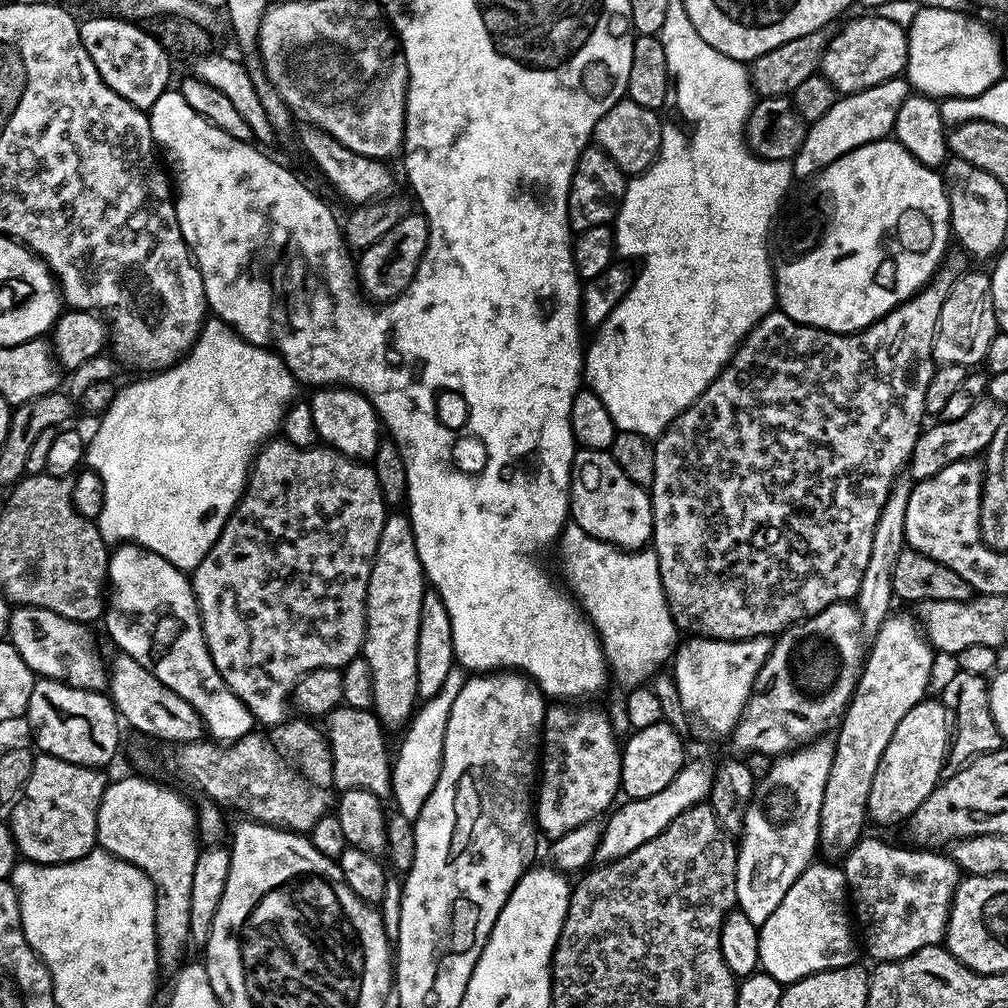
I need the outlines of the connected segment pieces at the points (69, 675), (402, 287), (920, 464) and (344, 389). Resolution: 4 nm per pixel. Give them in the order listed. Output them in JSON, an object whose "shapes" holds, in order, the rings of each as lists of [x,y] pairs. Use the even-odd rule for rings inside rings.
{"shapes":[[[[16,606],[11,609],[7,639],[22,654],[22,662],[30,666],[37,677],[46,680],[63,680],[75,688],[100,690],[107,685],[109,673],[106,660],[100,657],[89,629],[70,618],[62,618],[50,610]]],[[[409,211],[394,230],[386,230],[374,246],[363,249],[358,256],[358,284],[363,295],[373,302],[387,302],[405,292],[418,270],[428,245],[428,219],[419,211]]],[[[985,398],[978,401],[968,413],[962,414],[962,418],[936,422],[940,424],[934,425],[933,428],[925,427],[917,438],[910,457],[911,479],[919,482],[938,474],[938,470],[954,462],[979,457],[987,449],[994,434],[998,434],[998,426],[1002,426],[1005,419],[1005,409],[995,400]]],[[[324,386],[313,392],[316,393],[310,396],[310,403],[317,437],[344,456],[361,462],[371,461],[382,441],[382,425],[368,397],[347,386]]]]}

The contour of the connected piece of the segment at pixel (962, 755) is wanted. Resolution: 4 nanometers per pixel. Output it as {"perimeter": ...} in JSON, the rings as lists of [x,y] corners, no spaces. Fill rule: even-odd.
{"perimeter":[[[961,670],[954,672],[948,680],[948,685],[944,688],[944,693],[942,693],[943,701],[954,717],[950,724],[952,733],[943,771],[945,777],[959,772],[973,758],[982,756],[986,752],[996,752],[1002,747],[1000,732],[990,714],[989,681],[978,673]]]}

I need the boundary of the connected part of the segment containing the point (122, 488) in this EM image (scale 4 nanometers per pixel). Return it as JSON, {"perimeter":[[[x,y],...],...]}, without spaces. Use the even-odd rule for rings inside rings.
{"perimeter":[[[219,318],[205,319],[196,343],[188,349],[183,358],[169,368],[145,376],[148,376],[145,380],[136,380],[133,384],[128,384],[125,388],[121,387],[117,391],[112,405],[99,417],[100,425],[97,426],[96,433],[90,436],[86,444],[87,467],[99,474],[104,487],[104,501],[98,517],[98,527],[108,545],[119,546],[125,542],[136,544],[140,548],[166,558],[166,562],[170,562],[181,572],[190,574],[200,565],[202,558],[206,558],[206,554],[222,534],[230,514],[244,494],[244,486],[248,482],[252,462],[257,452],[277,435],[284,418],[284,411],[288,409],[289,404],[293,403],[297,395],[295,392],[298,381],[275,351],[242,339],[230,325]]]}

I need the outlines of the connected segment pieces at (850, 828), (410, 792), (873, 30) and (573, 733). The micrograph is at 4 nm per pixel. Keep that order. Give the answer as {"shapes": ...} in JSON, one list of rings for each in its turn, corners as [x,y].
{"shapes":[[[[889,615],[876,635],[871,637],[870,647],[866,652],[866,659],[861,667],[860,676],[856,679],[856,691],[848,707],[844,709],[843,716],[838,721],[834,743],[836,753],[830,766],[830,774],[826,778],[826,790],[822,794],[822,810],[820,811],[820,842],[821,853],[825,852],[827,859],[832,862],[839,861],[847,856],[848,851],[856,845],[865,835],[864,820],[869,819],[868,795],[870,786],[874,783],[874,770],[878,770],[878,762],[882,758],[886,746],[890,746],[890,738],[894,738],[894,730],[906,714],[919,700],[925,699],[928,683],[932,680],[932,656],[934,649],[924,635],[924,629],[918,623],[917,617]]],[[[453,666],[446,674],[446,682],[442,682],[442,690],[438,690],[438,694],[423,701],[415,709],[414,715],[403,729],[404,741],[401,742],[397,752],[395,749],[394,759],[391,761],[390,796],[396,799],[395,811],[401,812],[413,822],[418,818],[422,806],[426,804],[426,798],[430,798],[430,790],[434,790],[434,782],[438,782],[450,706],[454,706],[454,698],[458,698],[458,690],[462,690],[465,679],[465,669]]],[[[878,14],[852,20],[840,33],[833,35],[820,60],[820,72],[837,90],[847,94],[866,91],[899,77],[908,67],[908,33],[898,22],[890,22]]],[[[556,702],[545,711],[538,795],[534,800],[534,819],[543,835],[545,832],[548,838],[562,836],[583,823],[603,817],[617,803],[616,792],[618,796],[621,791],[621,751],[621,741],[611,729],[604,710],[576,709]]]]}

